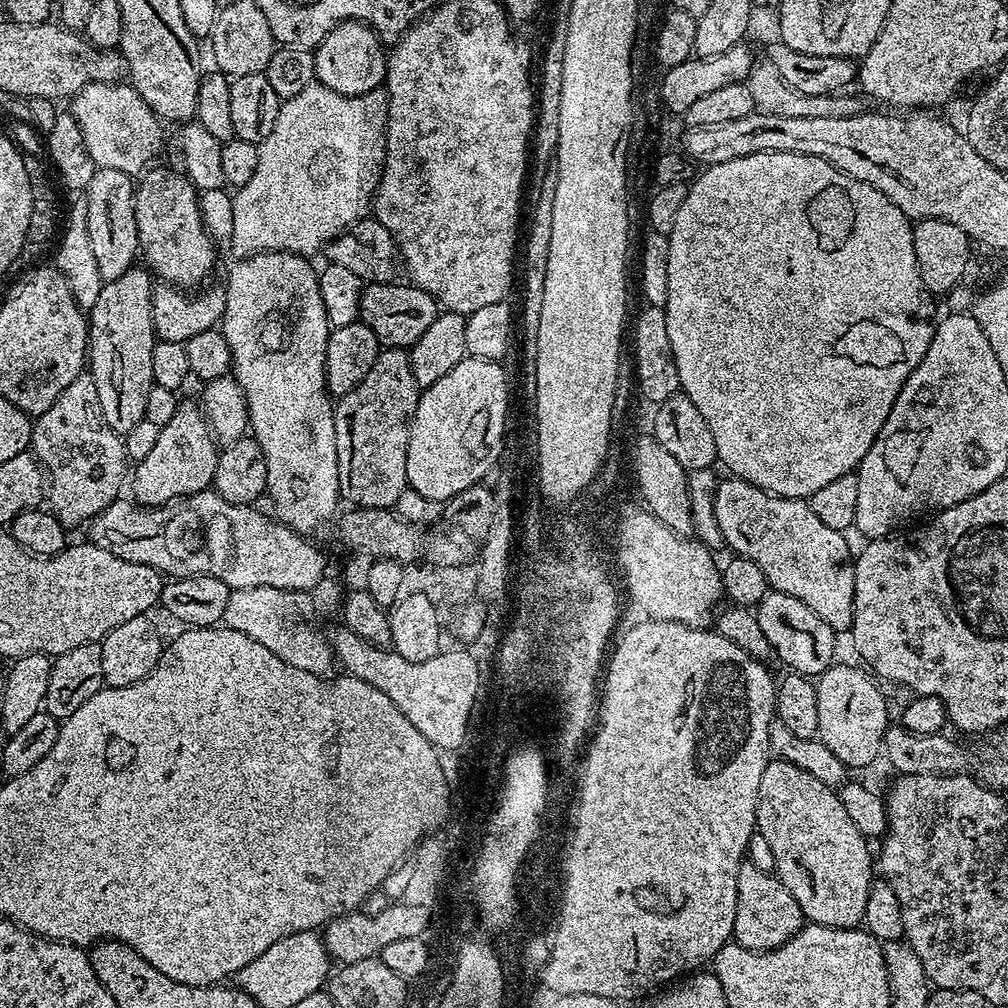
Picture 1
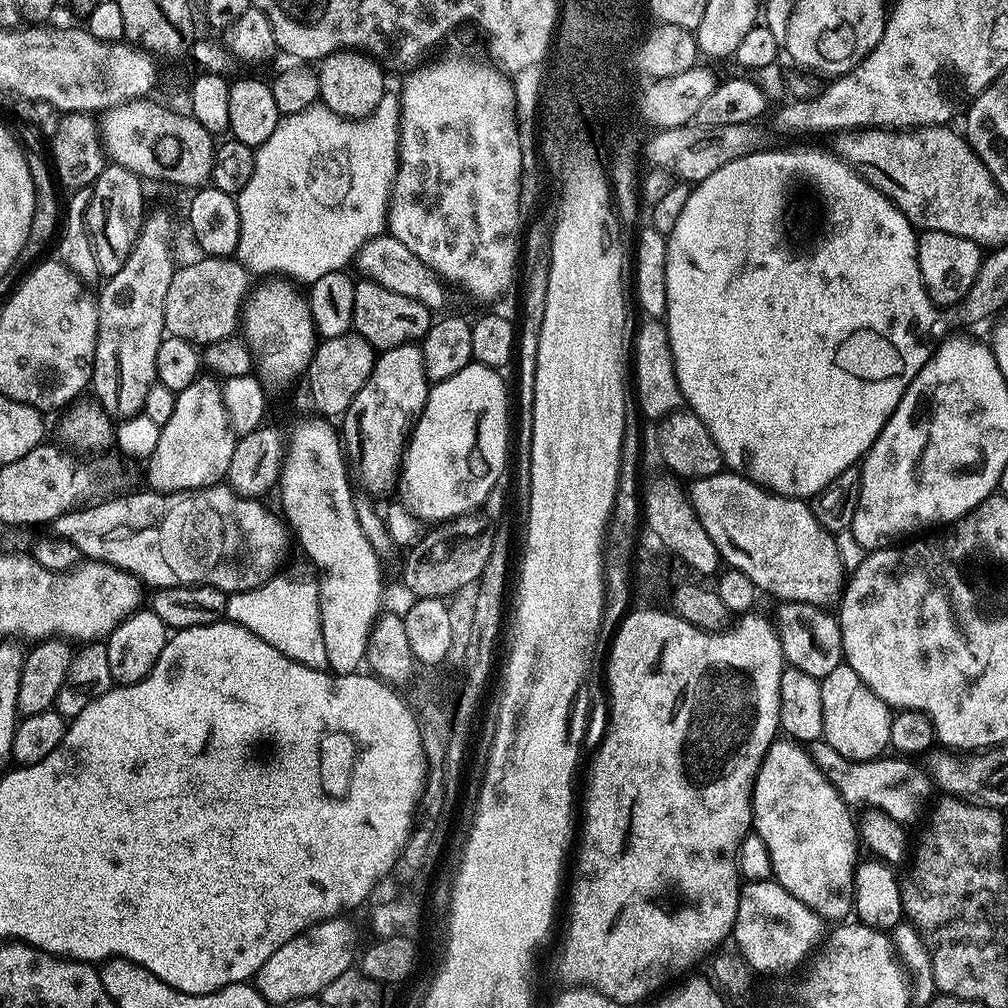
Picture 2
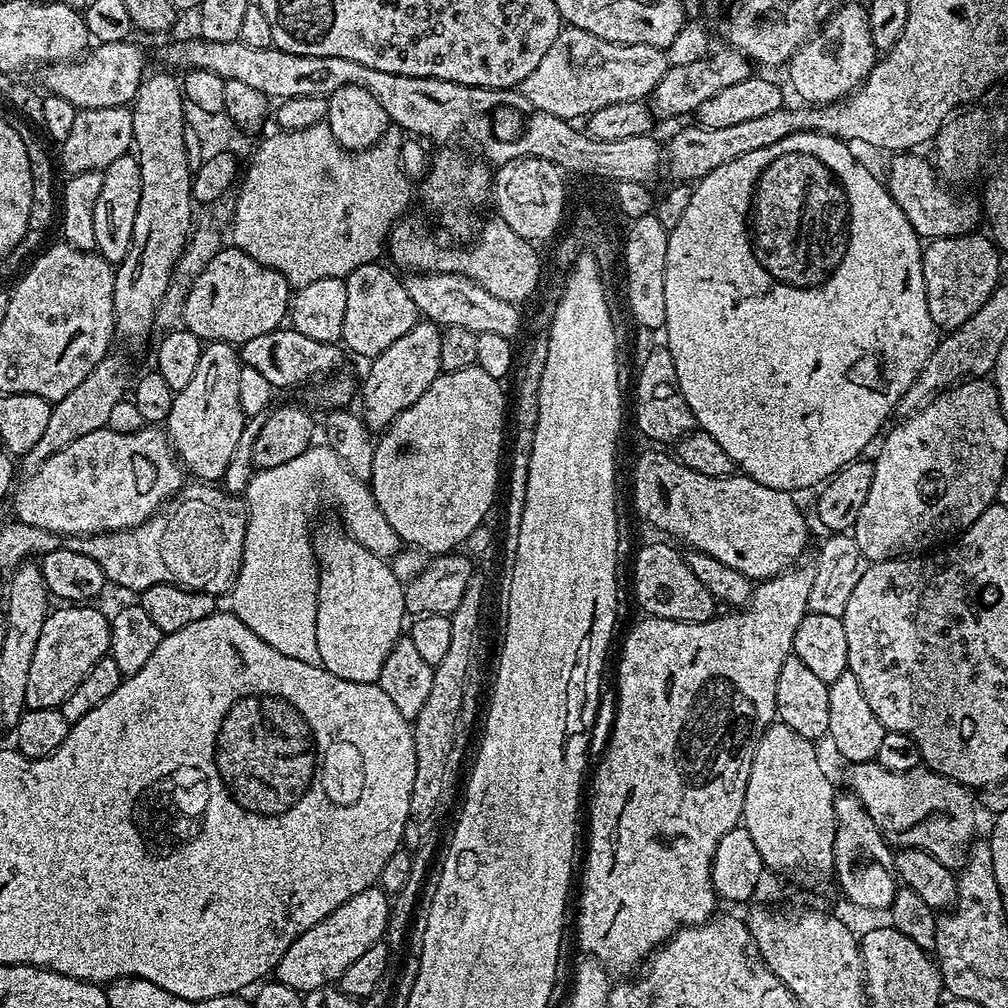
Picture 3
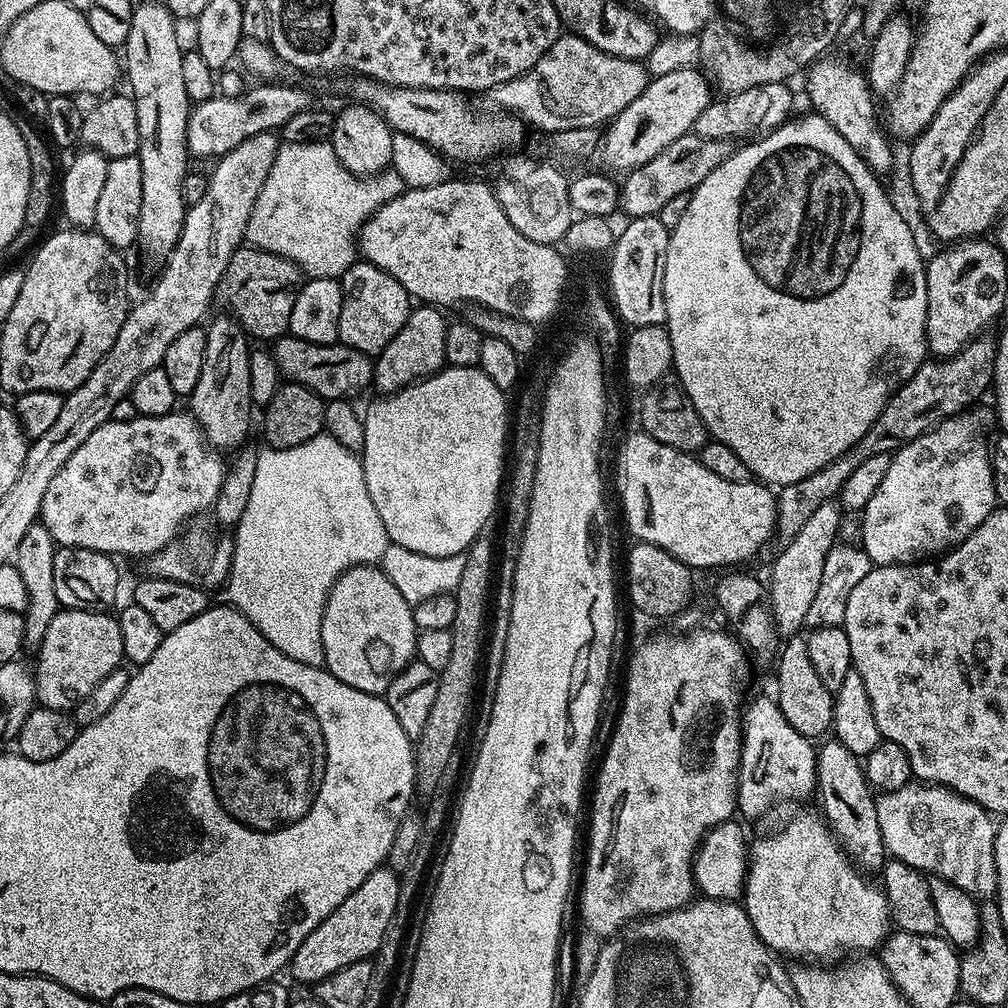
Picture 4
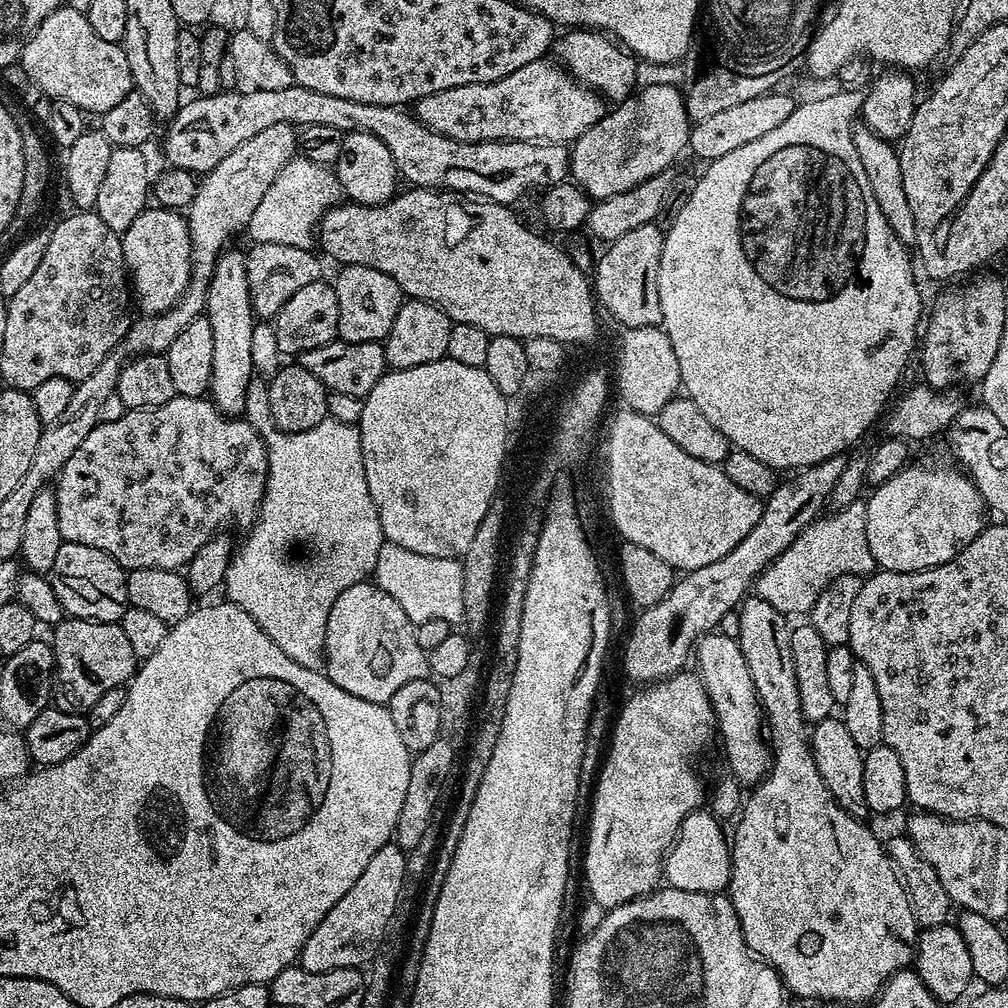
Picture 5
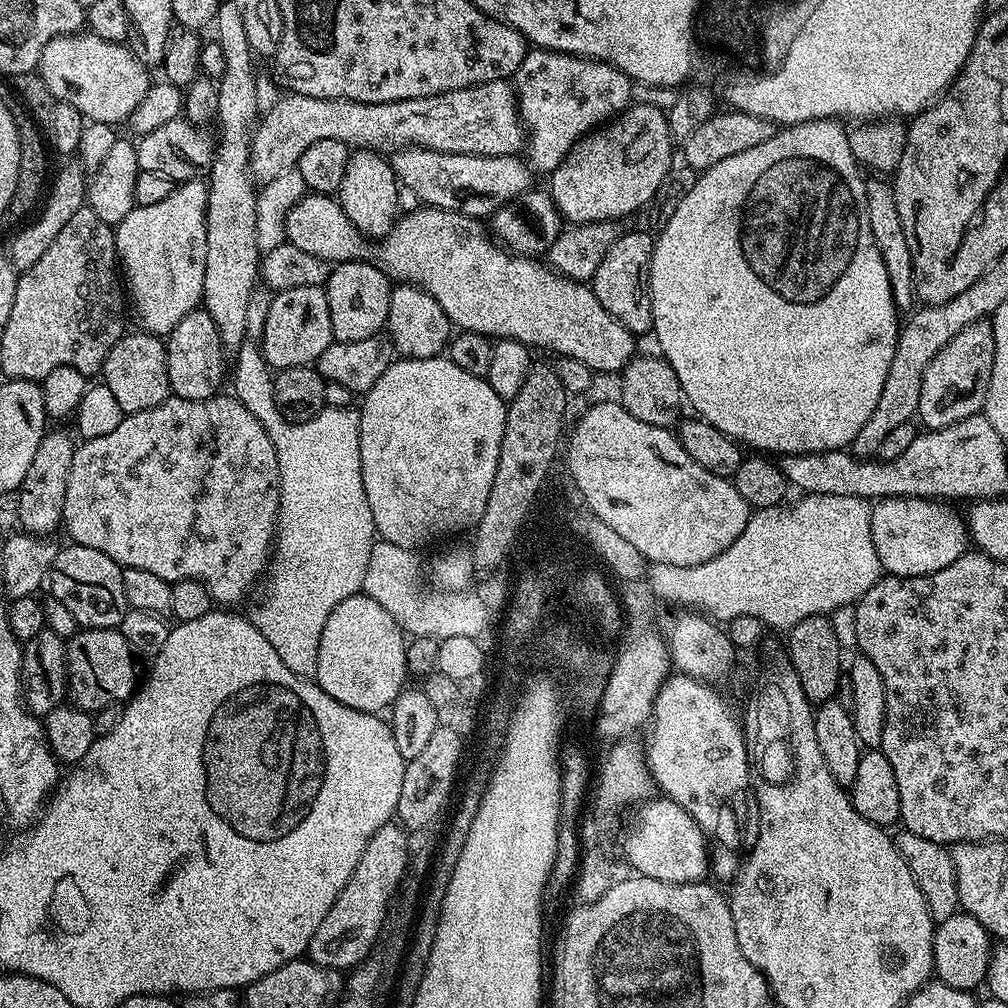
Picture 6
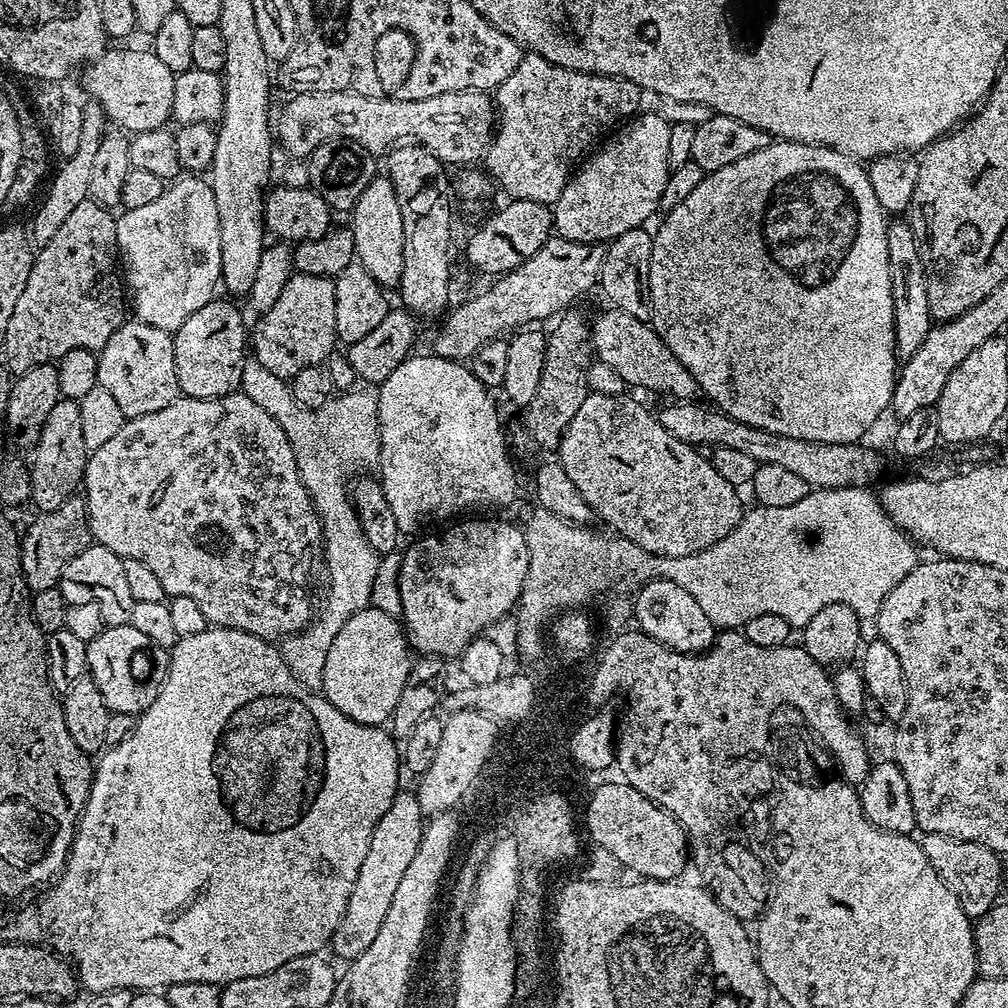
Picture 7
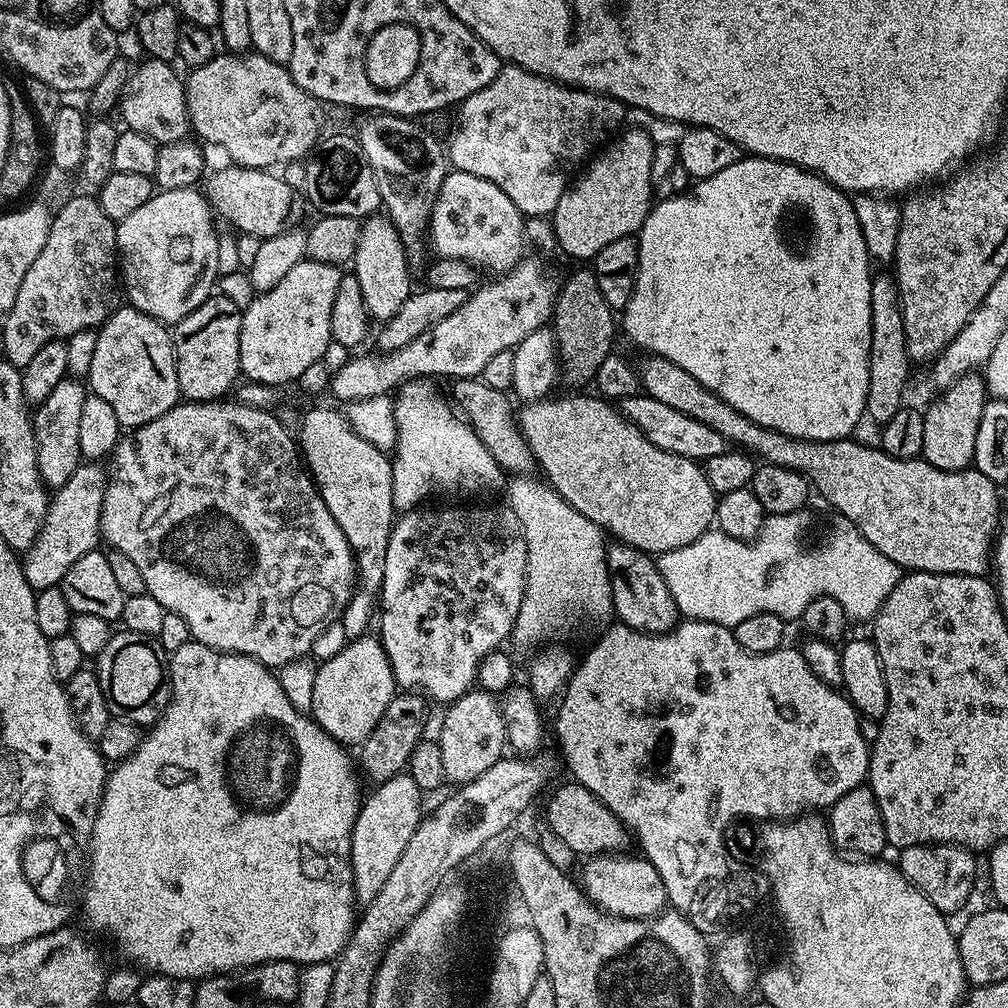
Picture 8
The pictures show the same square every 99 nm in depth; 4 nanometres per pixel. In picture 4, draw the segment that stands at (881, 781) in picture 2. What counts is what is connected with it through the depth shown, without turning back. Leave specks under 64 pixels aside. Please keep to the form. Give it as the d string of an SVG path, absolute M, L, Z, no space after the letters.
M911 782L876 799L885 851L925 874L946 880L977 898L996 893L993 817L973 800L940 785Z

